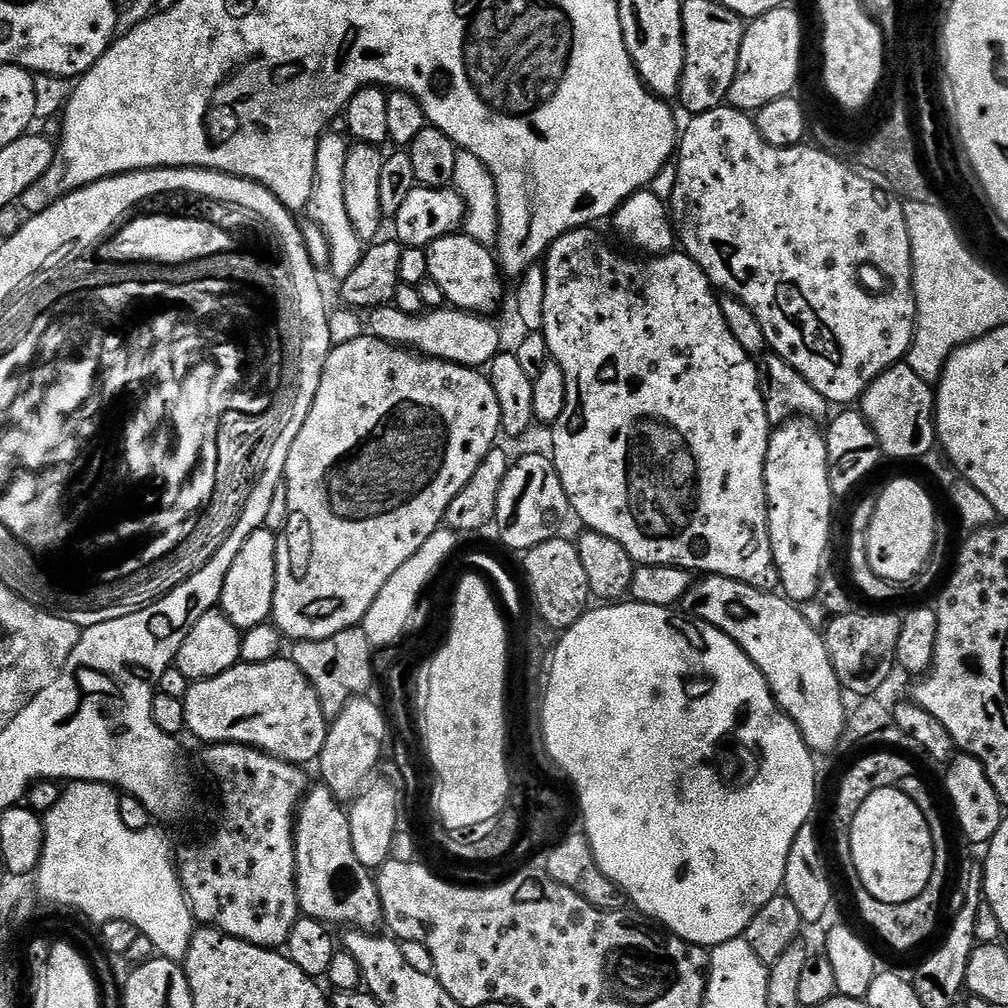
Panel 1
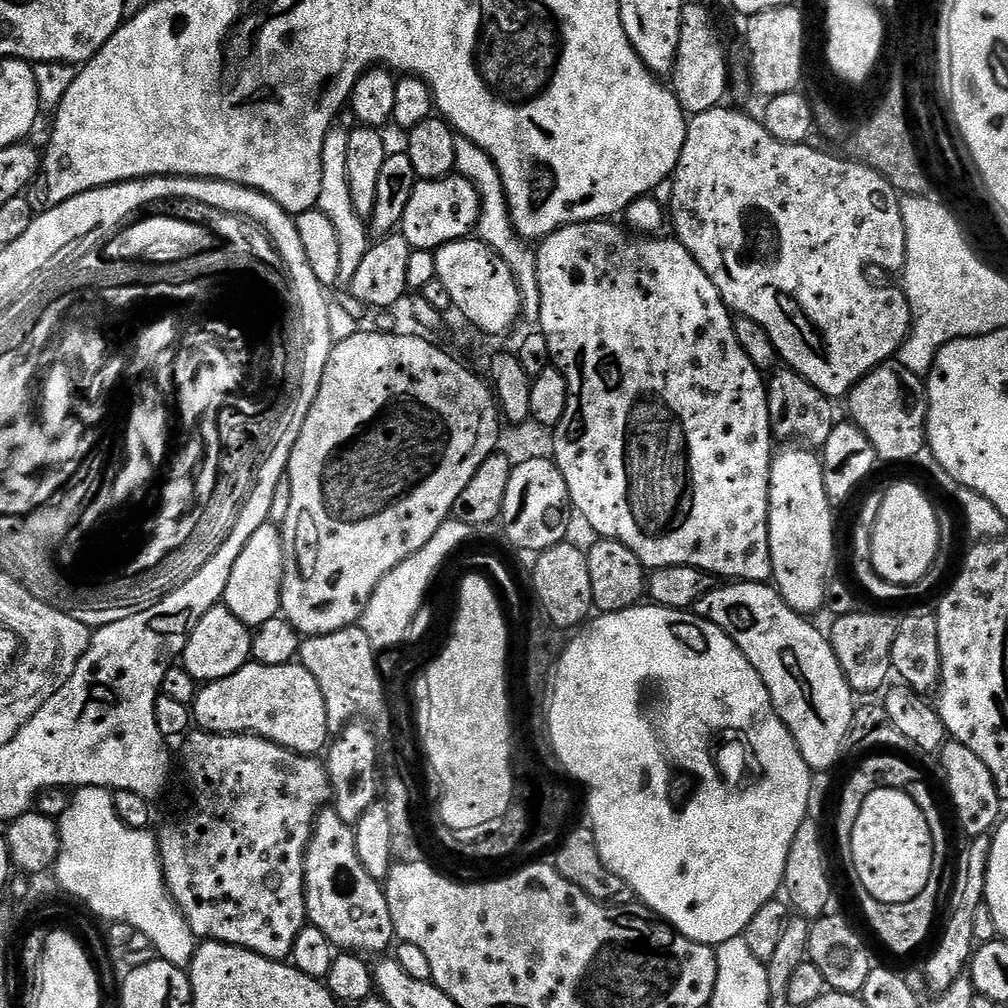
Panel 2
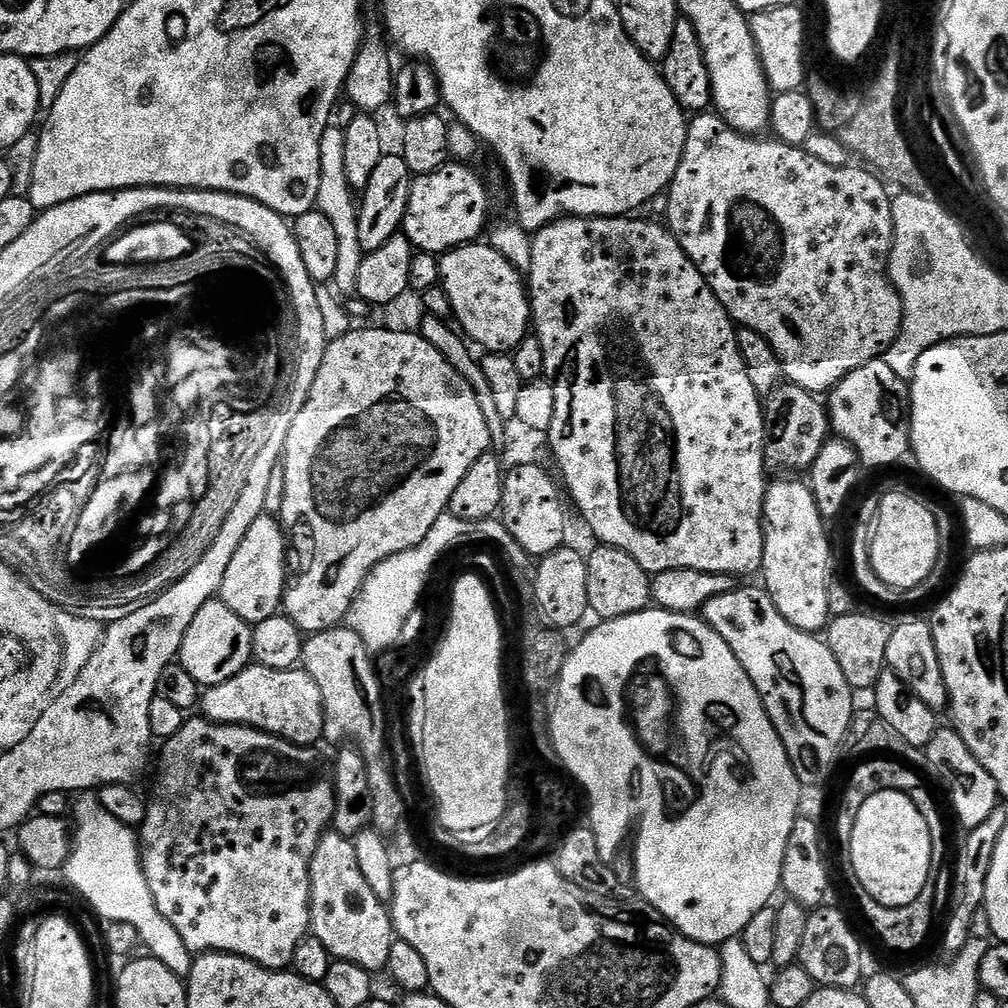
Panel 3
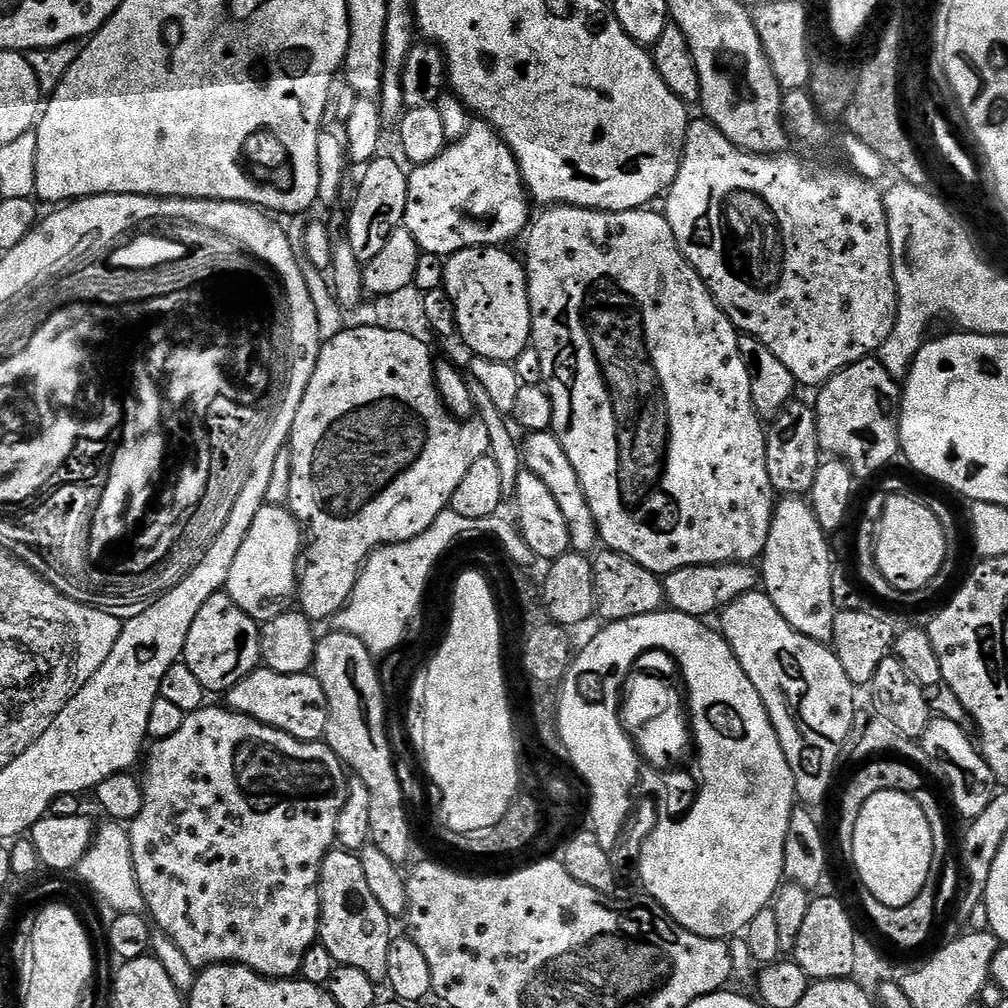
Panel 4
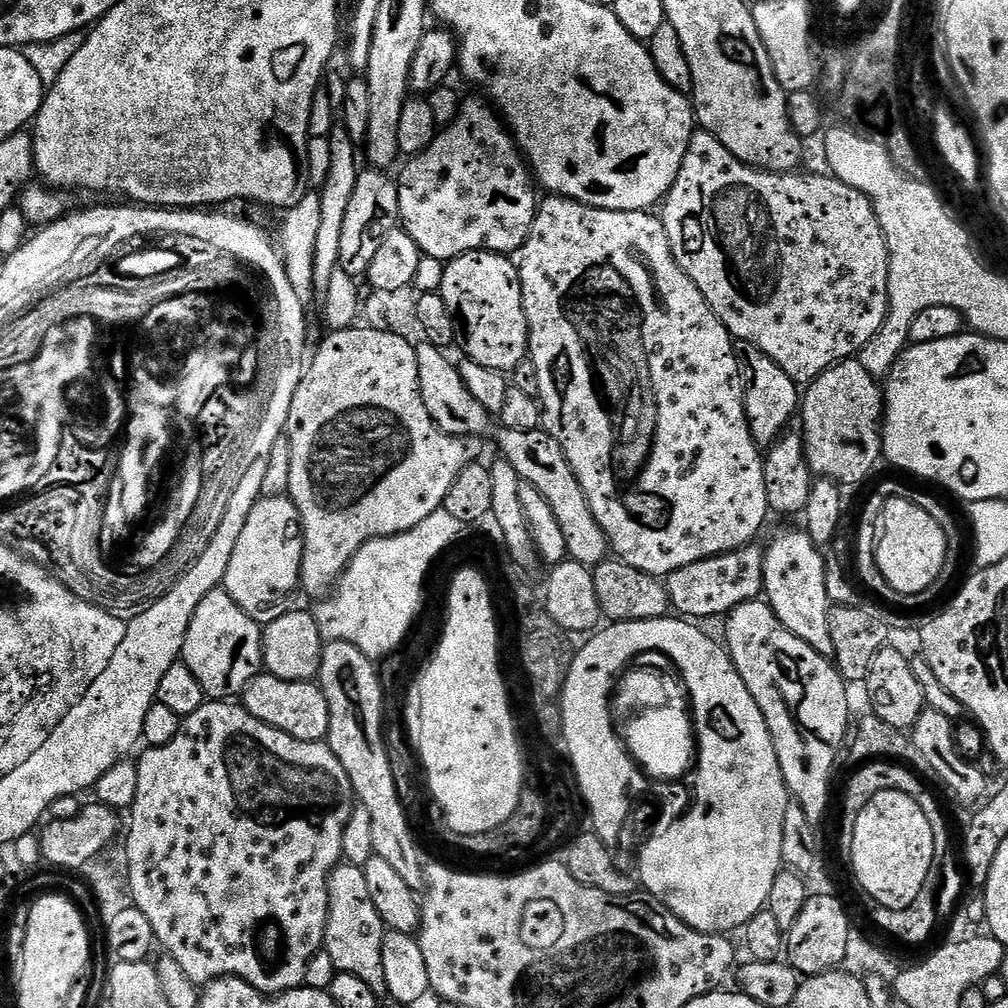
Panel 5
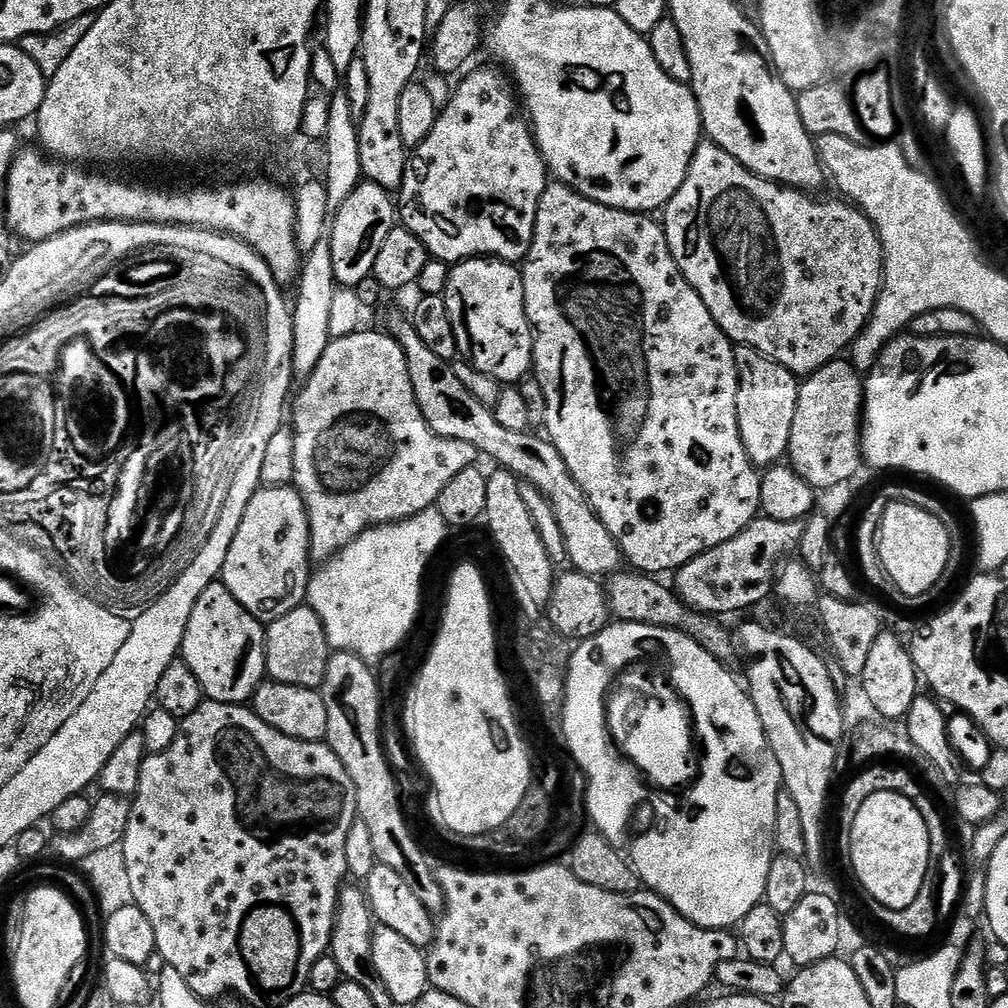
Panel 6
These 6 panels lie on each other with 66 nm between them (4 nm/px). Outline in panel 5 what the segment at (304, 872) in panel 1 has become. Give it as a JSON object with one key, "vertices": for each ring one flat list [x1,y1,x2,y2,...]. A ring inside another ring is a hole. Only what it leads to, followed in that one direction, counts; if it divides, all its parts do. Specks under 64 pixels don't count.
{"vertices":[[341,862,328,881,328,921,324,935,323,951,330,954,337,972,354,974,354,978,366,982,374,994,388,996,386,974,382,971,382,942,386,929,370,898,370,886,366,886,366,874,359,864]]}

